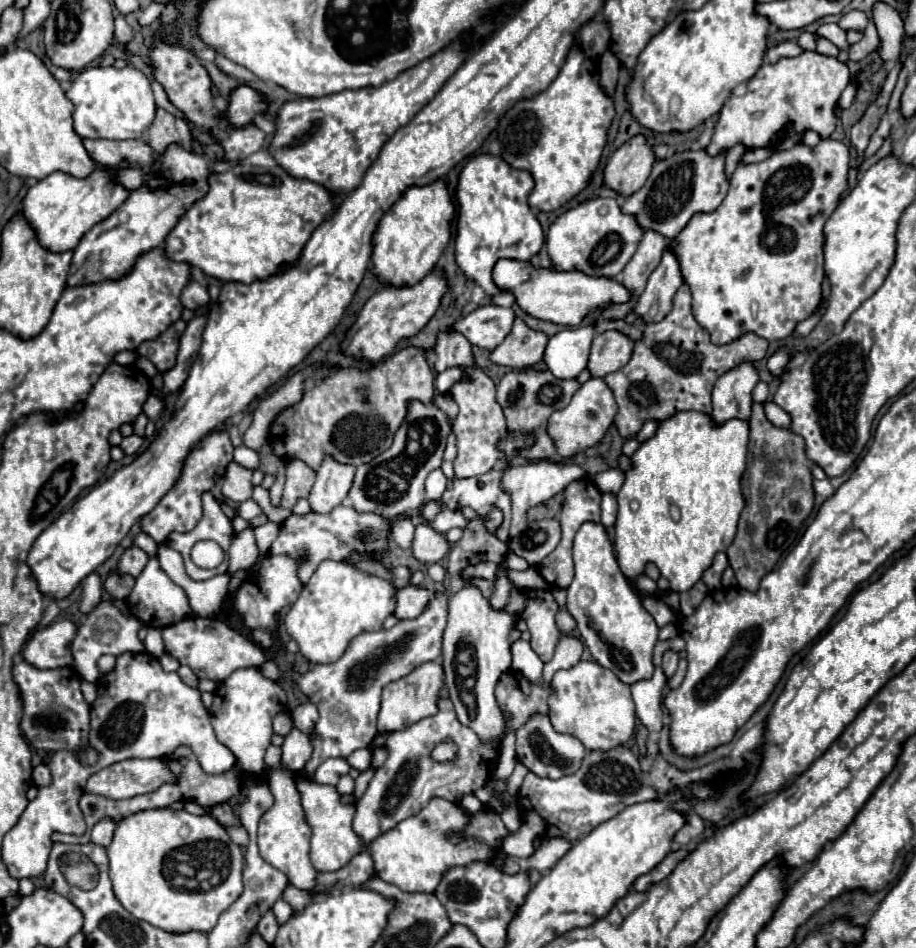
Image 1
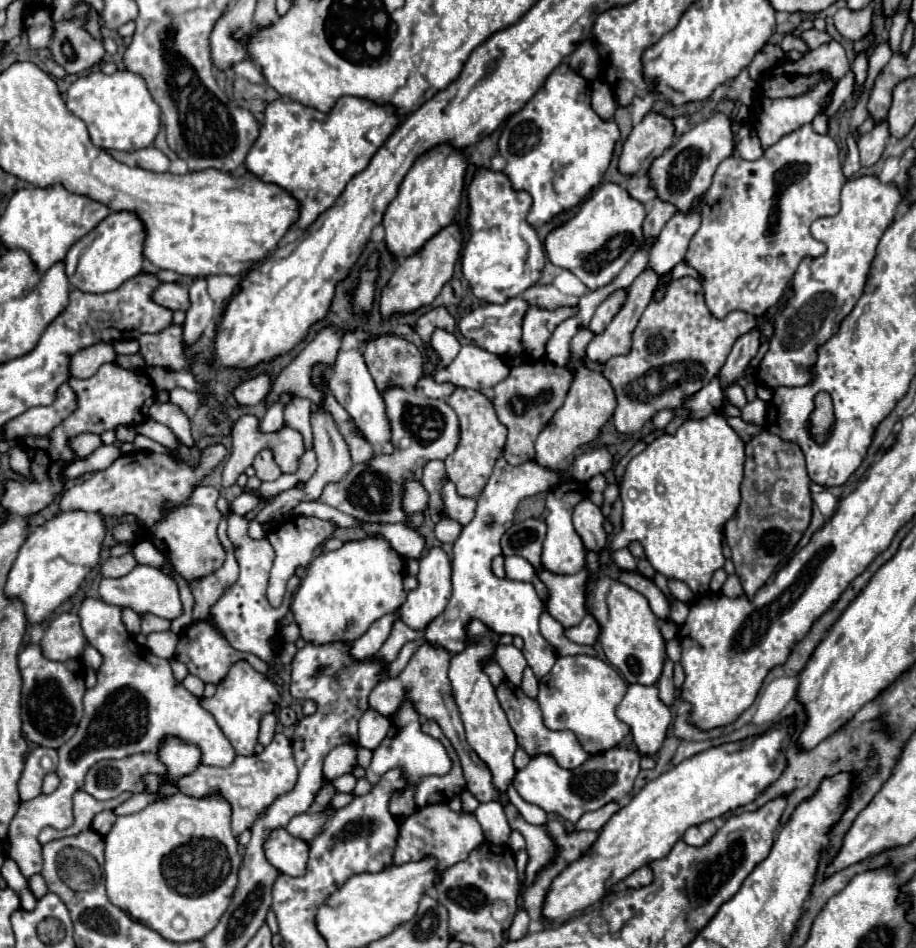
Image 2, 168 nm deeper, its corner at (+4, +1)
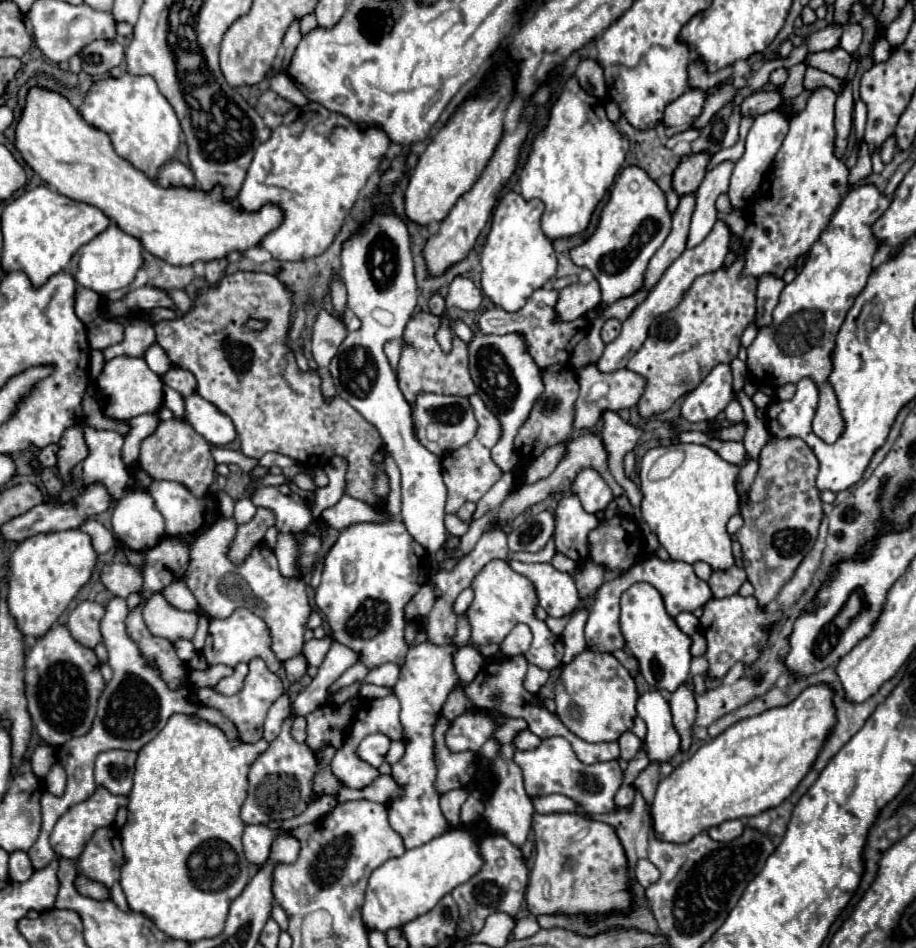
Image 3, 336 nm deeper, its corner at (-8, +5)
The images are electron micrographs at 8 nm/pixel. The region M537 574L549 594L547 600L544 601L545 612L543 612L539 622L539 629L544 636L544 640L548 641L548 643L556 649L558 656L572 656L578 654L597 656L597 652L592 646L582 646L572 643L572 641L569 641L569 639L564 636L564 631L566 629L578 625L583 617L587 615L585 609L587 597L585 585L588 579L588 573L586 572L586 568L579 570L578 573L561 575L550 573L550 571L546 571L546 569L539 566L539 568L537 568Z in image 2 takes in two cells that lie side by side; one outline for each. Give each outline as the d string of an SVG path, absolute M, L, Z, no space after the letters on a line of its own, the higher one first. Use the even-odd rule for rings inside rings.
M543 567L537 568L537 574L548 590L549 596L545 600L545 612L554 617L564 630L574 627L586 617L585 592L588 573L586 568L570 575L550 573Z
M543 612L543 615L540 617L539 629L544 636L544 640L548 641L556 649L558 656L578 654L597 656L597 652L592 646L582 646L569 641L564 636L564 627L547 612Z

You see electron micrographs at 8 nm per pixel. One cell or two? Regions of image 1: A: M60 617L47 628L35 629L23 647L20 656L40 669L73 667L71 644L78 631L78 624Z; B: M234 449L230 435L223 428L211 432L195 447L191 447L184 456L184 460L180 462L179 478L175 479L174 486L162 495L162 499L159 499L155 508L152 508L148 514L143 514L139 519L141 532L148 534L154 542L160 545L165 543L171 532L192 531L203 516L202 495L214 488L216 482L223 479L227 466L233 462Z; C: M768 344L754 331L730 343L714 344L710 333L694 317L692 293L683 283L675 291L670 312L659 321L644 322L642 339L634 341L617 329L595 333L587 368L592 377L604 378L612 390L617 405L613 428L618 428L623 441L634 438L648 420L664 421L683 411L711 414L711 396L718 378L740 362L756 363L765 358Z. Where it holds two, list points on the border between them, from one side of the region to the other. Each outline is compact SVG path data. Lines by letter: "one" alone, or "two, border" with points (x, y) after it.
A: one
B: one
C: two, border (635, 341), (631, 356), (625, 364), (603, 377)

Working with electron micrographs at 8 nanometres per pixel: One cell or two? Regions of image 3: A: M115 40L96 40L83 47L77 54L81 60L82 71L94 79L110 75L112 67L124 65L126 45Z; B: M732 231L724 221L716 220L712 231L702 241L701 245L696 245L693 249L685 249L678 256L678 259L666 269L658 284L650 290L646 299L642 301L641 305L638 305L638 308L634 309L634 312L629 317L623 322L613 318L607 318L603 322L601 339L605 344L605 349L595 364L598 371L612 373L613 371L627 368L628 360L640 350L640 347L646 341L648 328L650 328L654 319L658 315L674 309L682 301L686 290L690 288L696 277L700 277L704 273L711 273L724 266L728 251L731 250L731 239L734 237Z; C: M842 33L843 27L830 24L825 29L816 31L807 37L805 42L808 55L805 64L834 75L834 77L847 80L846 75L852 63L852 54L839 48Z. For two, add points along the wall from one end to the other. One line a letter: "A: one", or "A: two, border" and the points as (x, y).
A: one
B: two, border (621, 322), (616, 338), (605, 344)
C: two, border (838, 46), (835, 45), (829, 49), (811, 52), (808, 55)

